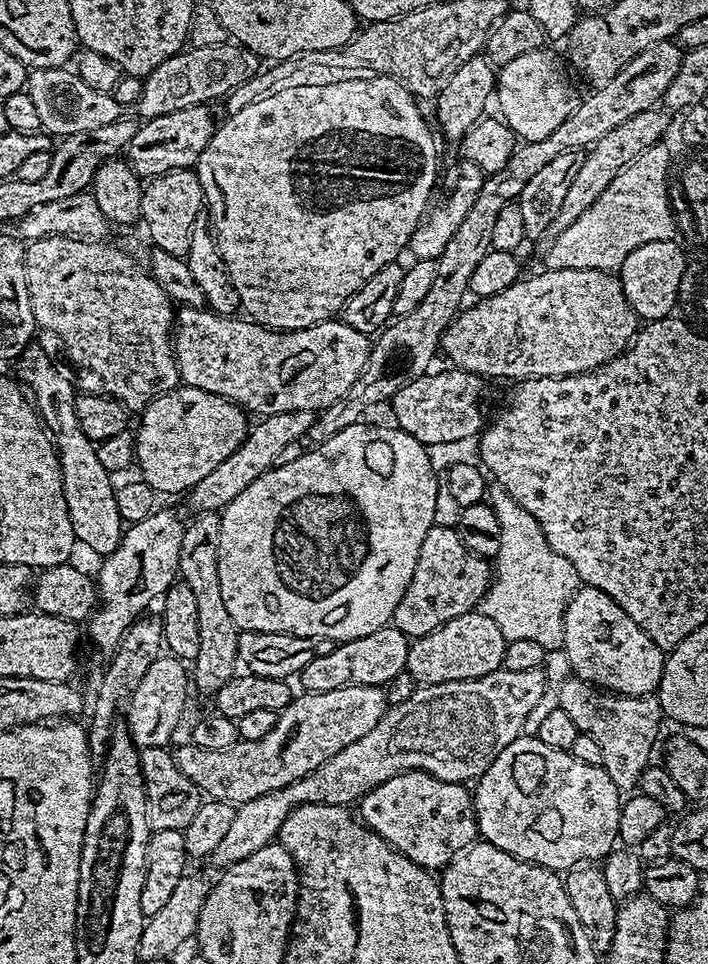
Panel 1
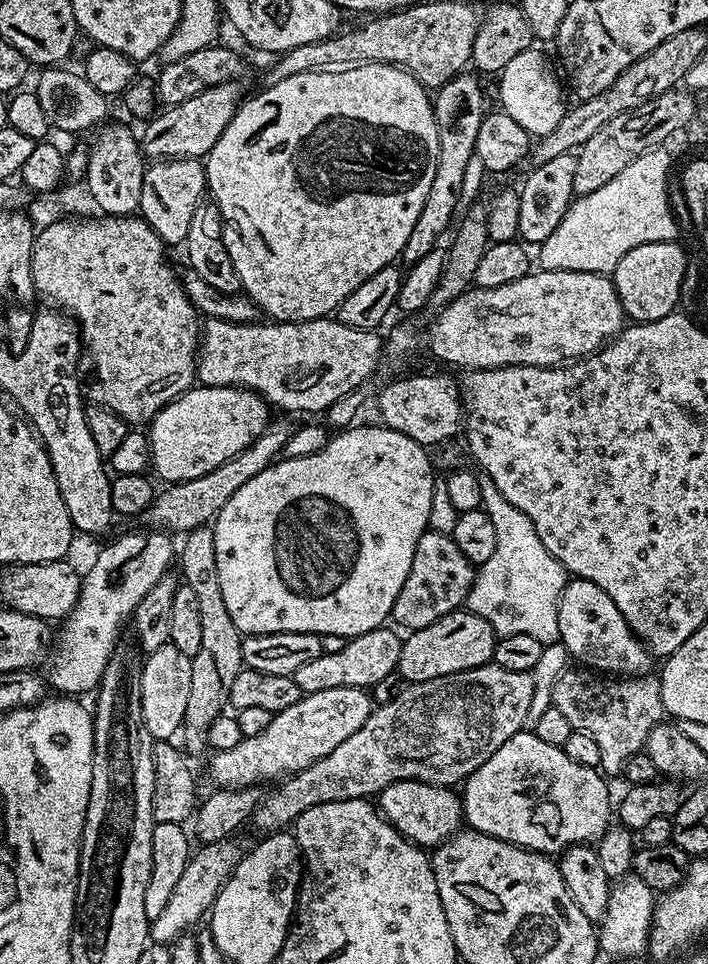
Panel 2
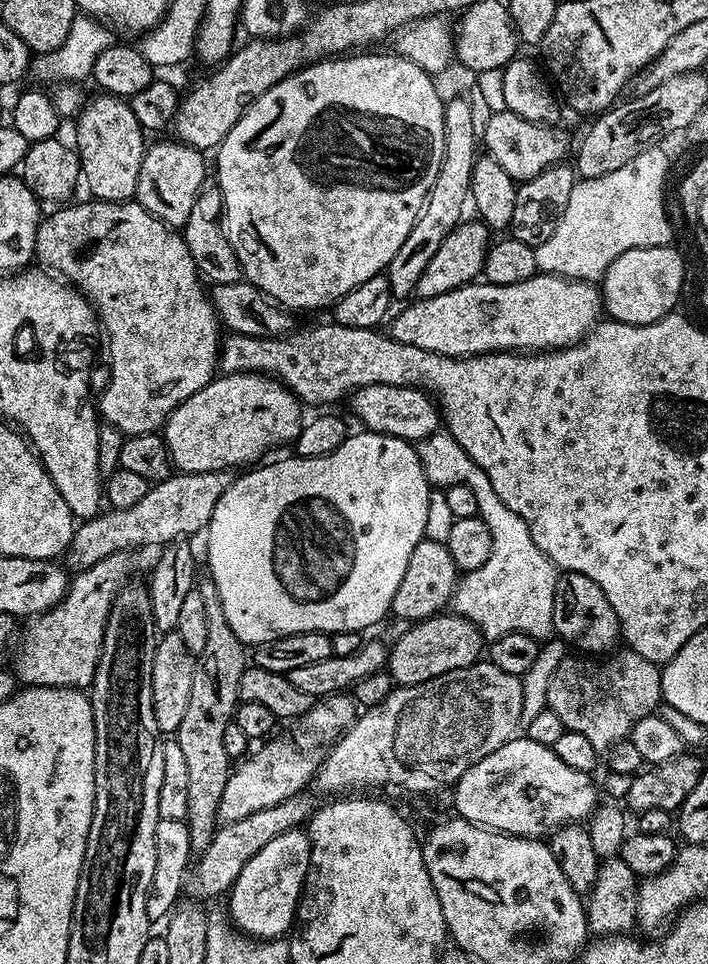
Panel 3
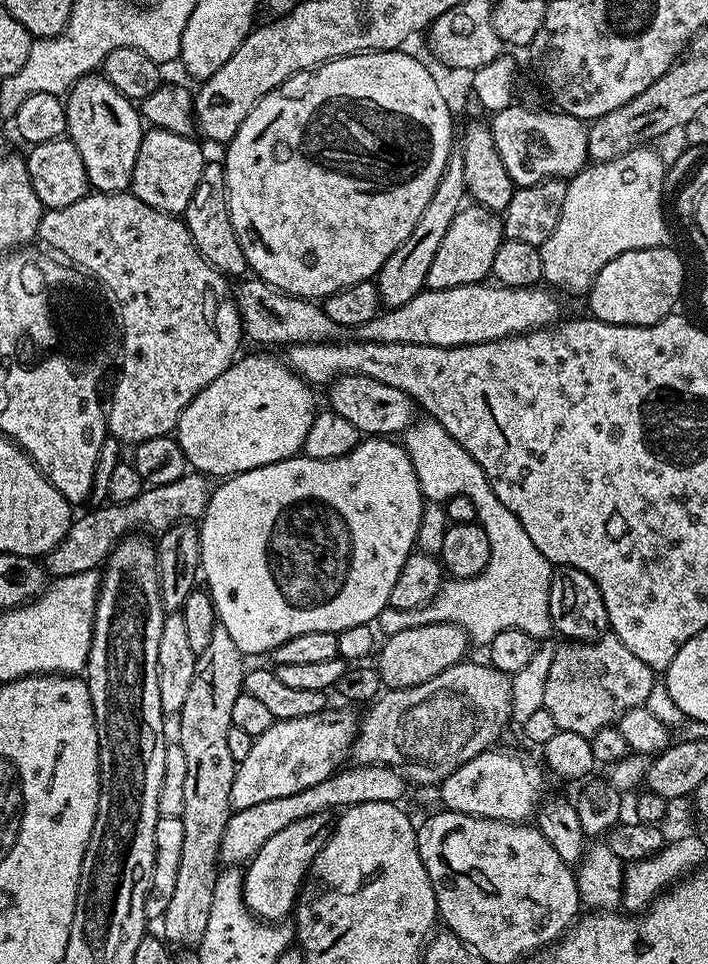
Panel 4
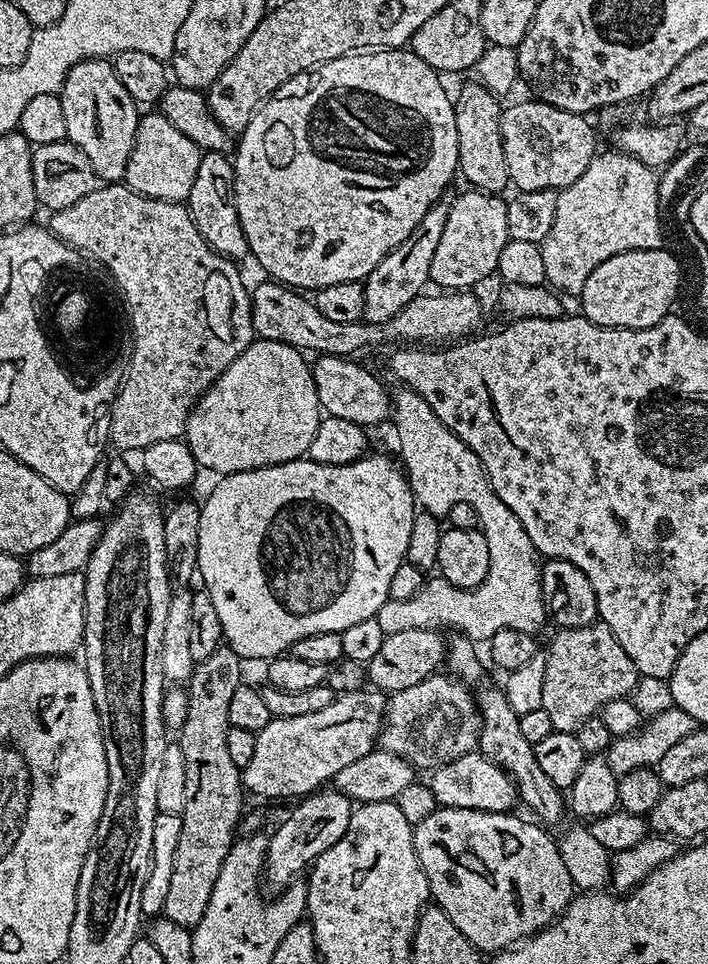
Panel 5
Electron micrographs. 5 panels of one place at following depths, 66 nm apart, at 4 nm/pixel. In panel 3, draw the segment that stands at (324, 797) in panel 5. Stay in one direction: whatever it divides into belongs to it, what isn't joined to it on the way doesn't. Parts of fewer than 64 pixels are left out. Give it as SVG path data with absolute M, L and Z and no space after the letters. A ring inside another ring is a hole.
M303 827L292 828L286 834L278 834L274 842L266 842L266 846L262 846L246 866L242 866L242 874L238 874L233 882L226 901L227 915L243 935L258 940L274 940L291 929L308 873L311 849L307 831Z

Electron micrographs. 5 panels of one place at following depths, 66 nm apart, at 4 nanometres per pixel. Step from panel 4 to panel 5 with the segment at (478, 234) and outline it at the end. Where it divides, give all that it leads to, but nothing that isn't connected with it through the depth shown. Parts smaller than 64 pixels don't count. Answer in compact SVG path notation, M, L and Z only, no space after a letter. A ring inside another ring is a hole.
M464 191L468 192L452 200L442 239L438 241L434 259L430 262L428 279L440 290L475 289L475 284L482 283L497 271L502 248L509 240L506 226L508 200L491 192Z

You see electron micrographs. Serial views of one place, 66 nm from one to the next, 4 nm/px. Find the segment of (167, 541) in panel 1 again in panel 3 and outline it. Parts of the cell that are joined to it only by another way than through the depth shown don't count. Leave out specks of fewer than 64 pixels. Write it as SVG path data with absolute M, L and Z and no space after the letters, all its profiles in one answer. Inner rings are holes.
M128 552L110 554L94 566L81 568L68 581L68 589L58 606L27 621L24 645L17 647L14 675L21 685L34 688L87 689L100 661L104 631L112 600L122 587L124 575L132 568Z

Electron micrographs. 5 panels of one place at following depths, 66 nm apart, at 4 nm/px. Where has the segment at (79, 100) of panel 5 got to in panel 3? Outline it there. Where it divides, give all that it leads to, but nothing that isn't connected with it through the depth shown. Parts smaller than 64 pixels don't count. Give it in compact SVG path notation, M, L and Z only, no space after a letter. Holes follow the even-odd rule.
M96 94L89 99L75 117L76 140L74 147L80 153L80 170L83 183L88 183L91 195L97 200L131 201L136 195L138 170L146 147L146 131L134 116L127 99L107 94Z

